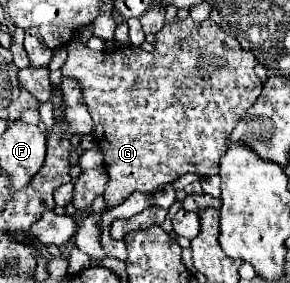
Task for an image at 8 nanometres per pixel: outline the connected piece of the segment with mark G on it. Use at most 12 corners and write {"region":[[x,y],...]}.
{"region":[[212,20],[154,52],[66,44],[104,154],[106,206],[218,174],[258,100],[254,54]]}

